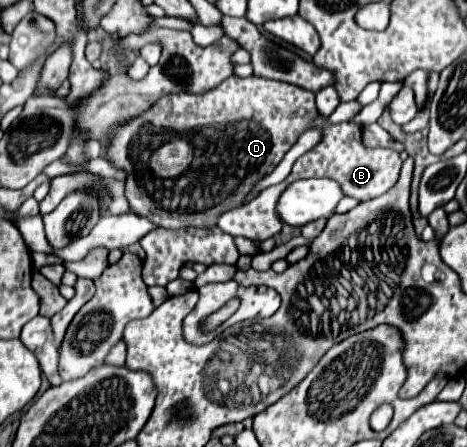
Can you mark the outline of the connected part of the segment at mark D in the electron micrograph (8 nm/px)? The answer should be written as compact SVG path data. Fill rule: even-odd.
M236 75L228 77L226 81L222 81L216 89L204 93L204 95L192 95L192 93L178 93L178 95L166 95L162 97L148 113L144 113L138 119L132 119L128 123L116 125L114 127L114 137L112 137L112 145L110 145L110 159L118 169L126 169L128 171L128 179L126 179L126 197L130 203L130 209L142 217L148 217L150 221L154 221L158 227L166 227L166 229L180 229L180 227L212 227L216 225L220 213L234 209L238 205L242 205L244 197L250 193L250 189L254 187L256 181L260 181L264 175L272 173L274 167L282 161L282 157L286 155L286 151L296 143L296 139L308 129L310 121L318 115L316 109L316 101L314 101L314 93L312 91L304 91L296 85L290 83L282 83L282 81L272 81L272 79L262 79L262 77L246 77L240 79Z

